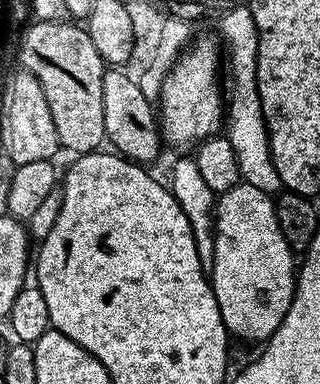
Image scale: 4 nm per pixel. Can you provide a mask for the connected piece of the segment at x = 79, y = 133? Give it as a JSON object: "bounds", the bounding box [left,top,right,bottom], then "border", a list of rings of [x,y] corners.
{"bounds":[19,20,107,154],"border":[[[37,20],[30,23],[21,37],[19,64],[24,71],[39,78],[39,86],[43,86],[43,95],[47,97],[47,107],[51,109],[51,118],[55,121],[55,134],[59,134],[61,148],[73,152],[72,154],[98,151],[107,140],[103,110],[103,84],[107,65],[99,50],[95,50],[95,42],[91,42],[88,31],[80,23],[64,20]]]}

